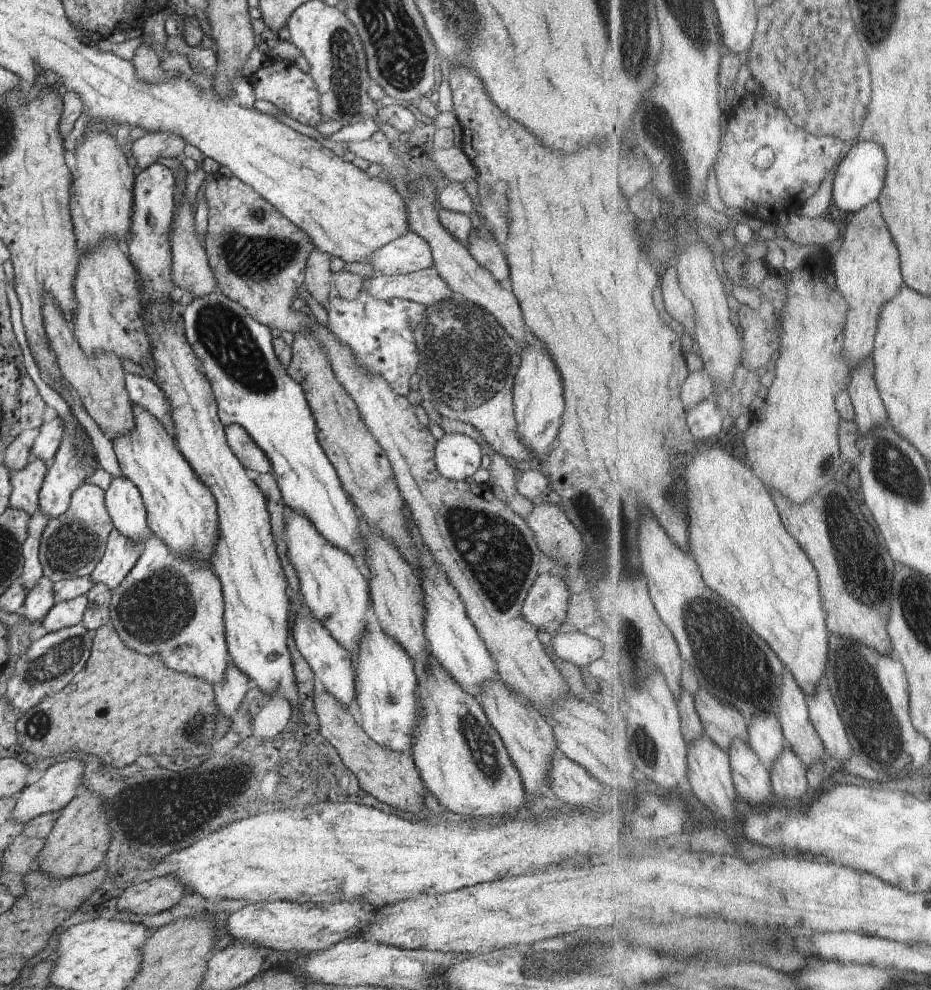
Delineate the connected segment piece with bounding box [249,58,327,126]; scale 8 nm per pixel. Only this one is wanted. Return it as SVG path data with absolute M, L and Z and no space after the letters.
M268 60L257 70L249 80L255 94L255 100L268 100L280 112L286 114L301 124L315 126L324 119L320 112L320 92L309 73L304 73L294 62L288 60Z

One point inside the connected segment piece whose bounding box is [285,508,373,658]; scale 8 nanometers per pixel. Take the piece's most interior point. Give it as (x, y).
(331, 586)

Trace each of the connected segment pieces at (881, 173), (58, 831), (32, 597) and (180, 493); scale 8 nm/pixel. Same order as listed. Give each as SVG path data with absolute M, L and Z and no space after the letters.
M860 142L853 146L839 166L834 183L836 206L853 216L880 200L888 180L888 152L878 142Z
M81 789L78 794L60 810L60 816L54 823L52 832L45 838L46 844L40 850L38 858L34 863L34 869L41 869L42 872L50 874L52 878L72 878L72 876L80 876L96 870L96 866L102 864L104 854L108 850L108 842L110 842L110 830L106 824L106 816L104 816L104 802L100 802L100 792L89 789Z
M43 575L40 580L36 580L34 588L27 591L27 597L21 611L21 614L24 614L22 618L25 617L30 622L43 620L55 603L54 583L48 576Z
M132 404L132 414L134 414L134 428L122 438L114 438L113 449L123 474L132 480L132 484L141 494L150 530L168 546L172 554L184 556L188 560L198 560L206 566L211 566L212 554L218 538L218 511L214 495L210 492L210 488L196 476L190 463L179 451L175 438L167 433L167 430L152 417L148 410L140 408L138 404Z

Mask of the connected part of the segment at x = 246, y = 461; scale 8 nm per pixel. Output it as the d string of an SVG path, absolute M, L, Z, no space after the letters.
M236 424L224 425L224 432L230 450L244 465L244 468L254 470L259 474L272 471L268 457L258 448L258 445L248 436L248 432L242 426Z

